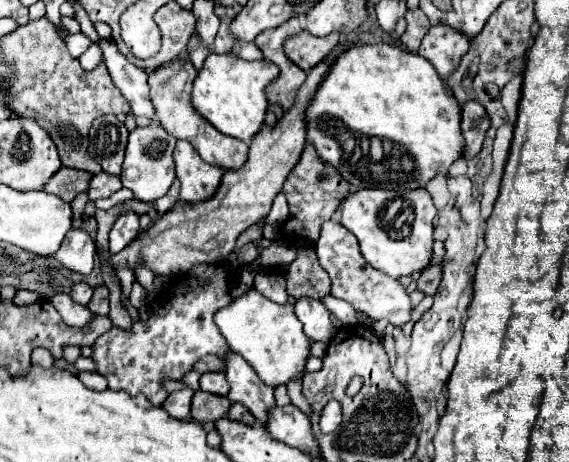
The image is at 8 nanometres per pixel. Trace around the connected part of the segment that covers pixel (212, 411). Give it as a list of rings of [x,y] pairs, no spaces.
[[[196,391],[194,399],[192,399],[192,417],[200,423],[216,421],[228,413],[230,405],[232,405],[232,401],[228,397]]]

